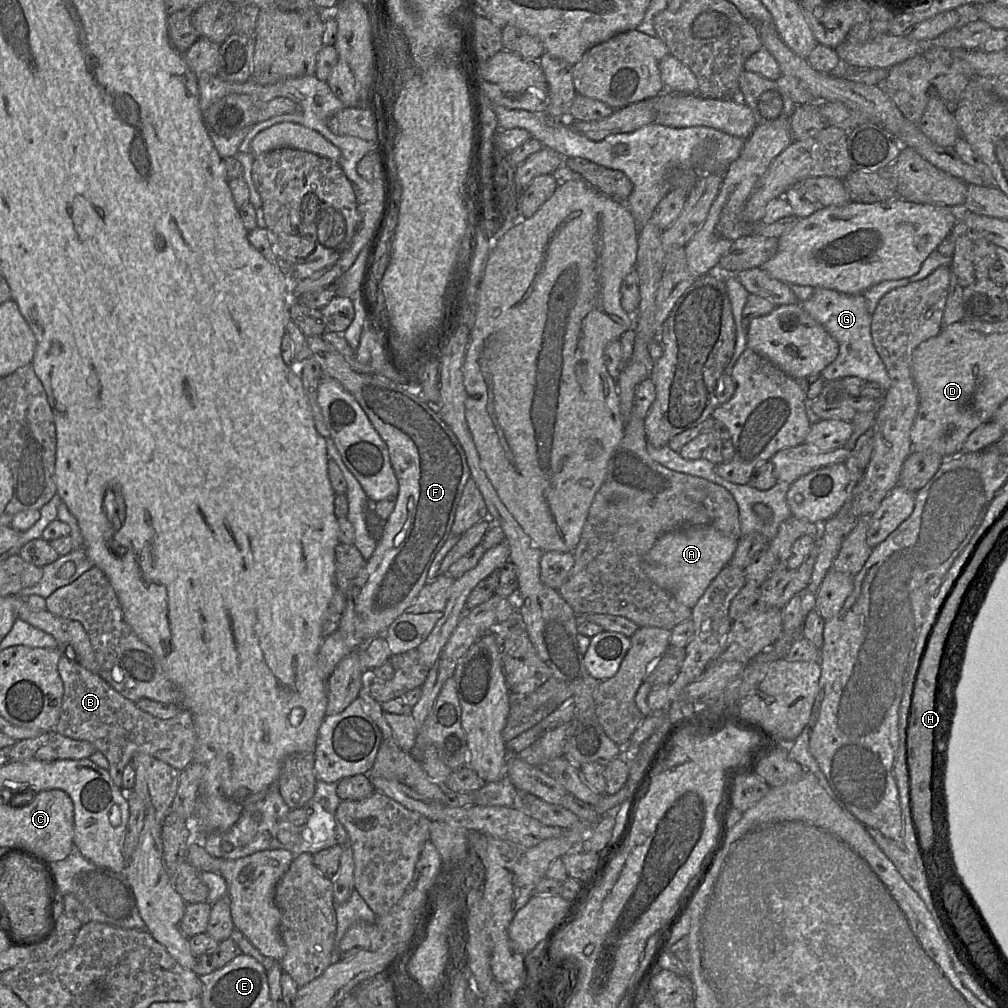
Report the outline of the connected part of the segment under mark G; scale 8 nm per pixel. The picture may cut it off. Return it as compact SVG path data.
M815 288L812 296L801 302L804 310L838 342L839 354L826 366L821 375L826 381L855 376L867 382L877 383L884 391L890 387L886 367L876 351L871 325L873 315L869 313L863 294L844 294L827 288Z

